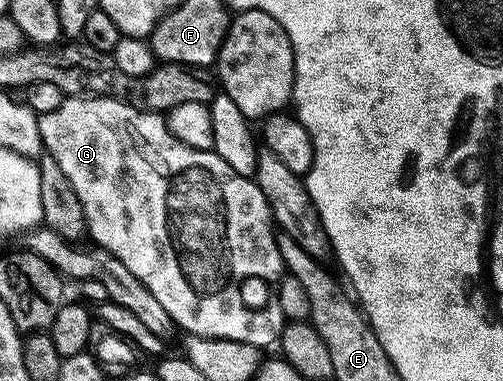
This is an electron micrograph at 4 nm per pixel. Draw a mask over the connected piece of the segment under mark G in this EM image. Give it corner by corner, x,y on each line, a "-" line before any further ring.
69,96
55,112
47,112
36,119
42,147
49,151
51,156
59,162
59,167
70,181
71,188
82,202
85,213
85,225
88,237
100,246
102,250
111,252
131,271
131,276
139,280
167,308
171,320
185,334
198,334
208,338
222,338
223,340
239,340
243,344
251,344
258,348
264,348
278,341
281,330
287,319
283,316
283,308
279,308
279,296
276,285
286,273
285,265
281,259
281,253
277,247
277,234
275,233
275,221
273,211
263,192
257,187
253,178
244,178
227,164
227,160
220,158
212,150
196,150
183,143
169,131
168,121
160,113
148,110
139,110
130,106
127,102
120,102
114,98
91,98
88,96

